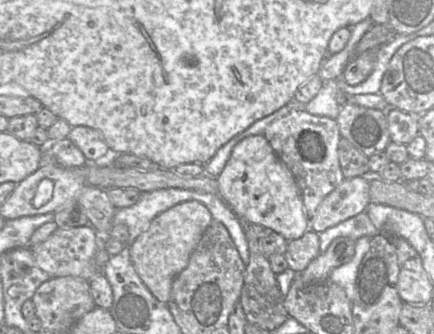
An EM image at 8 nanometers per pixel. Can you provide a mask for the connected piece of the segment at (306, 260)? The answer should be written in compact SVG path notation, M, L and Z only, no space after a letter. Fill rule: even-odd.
M308 229L302 237L288 241L284 256L295 272L303 271L320 253L319 233Z

